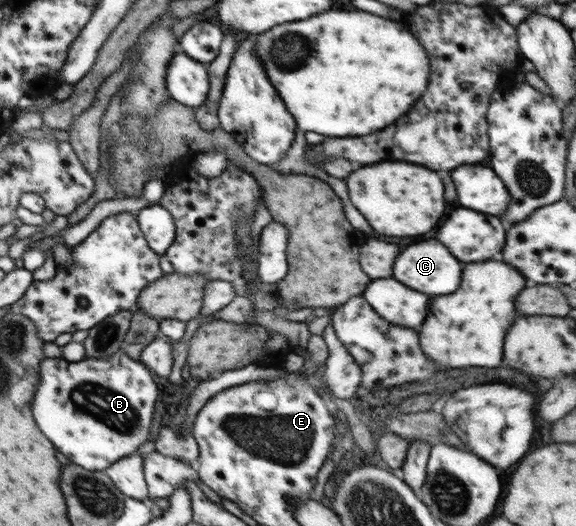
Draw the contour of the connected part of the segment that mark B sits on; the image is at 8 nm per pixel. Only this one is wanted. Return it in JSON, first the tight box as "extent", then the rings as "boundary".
{"extent":[32,350,160,470],"boundary":[[[122,350],[116,351],[112,358],[108,360],[100,360],[100,358],[85,358],[80,362],[68,362],[64,358],[45,358],[41,364],[40,386],[36,388],[36,396],[32,400],[32,414],[36,418],[36,424],[40,426],[42,434],[48,436],[48,440],[70,458],[70,462],[86,468],[86,470],[106,470],[112,466],[116,460],[120,460],[125,456],[130,456],[137,452],[137,448],[142,446],[147,440],[150,440],[150,424],[152,424],[152,416],[154,416],[154,406],[158,400],[160,389],[152,378],[151,370],[139,360],[132,360]]]}

